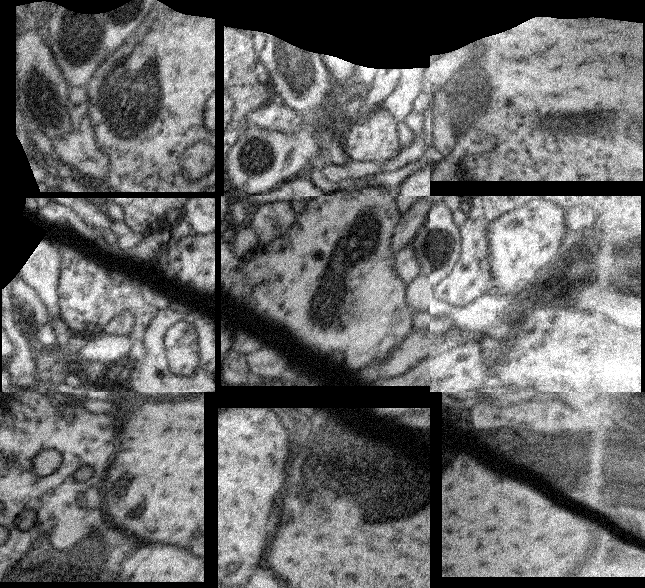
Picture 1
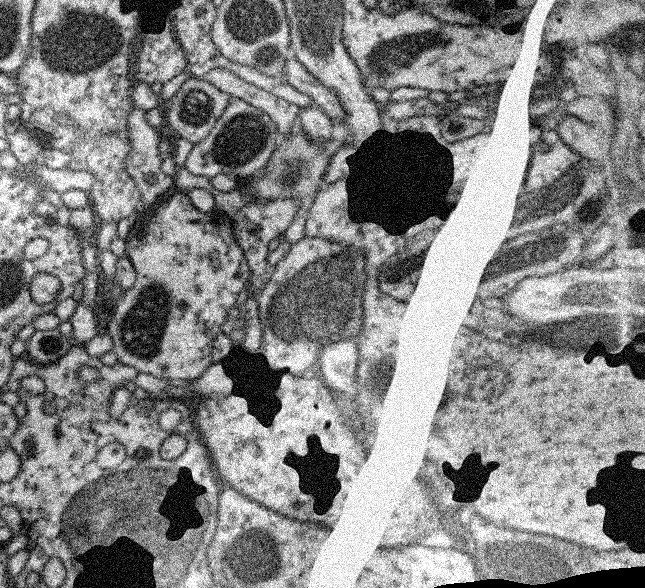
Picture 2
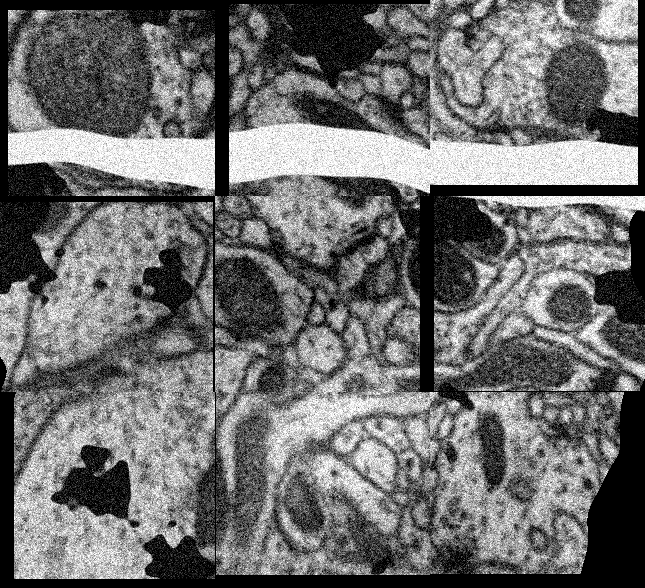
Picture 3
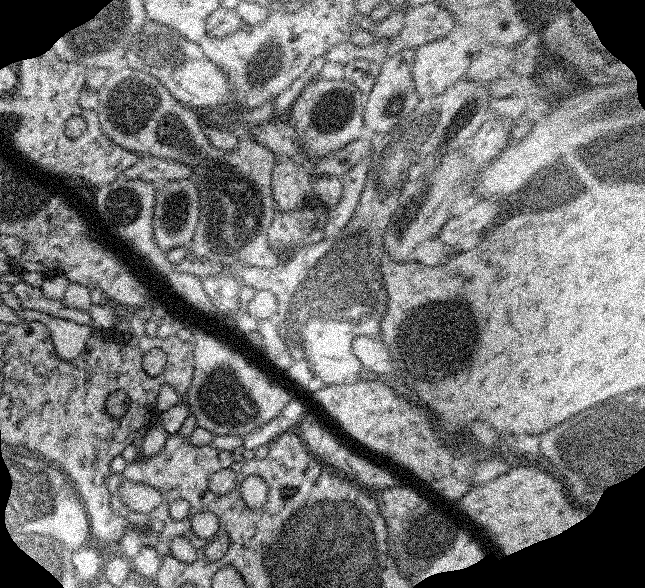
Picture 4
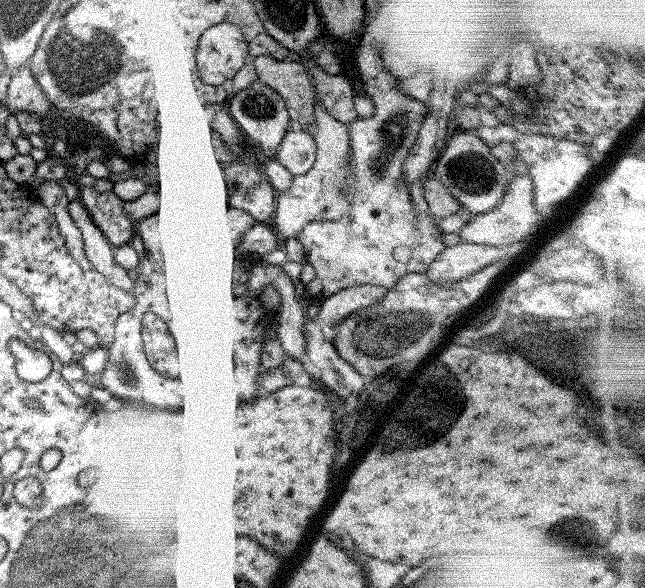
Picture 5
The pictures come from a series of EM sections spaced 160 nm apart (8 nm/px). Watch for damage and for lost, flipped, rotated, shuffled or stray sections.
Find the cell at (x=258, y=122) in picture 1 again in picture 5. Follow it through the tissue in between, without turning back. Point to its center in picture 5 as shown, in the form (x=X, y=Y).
(x=290, y=79)

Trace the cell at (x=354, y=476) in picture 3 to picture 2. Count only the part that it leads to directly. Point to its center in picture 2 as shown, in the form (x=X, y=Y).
(x=551, y=158)

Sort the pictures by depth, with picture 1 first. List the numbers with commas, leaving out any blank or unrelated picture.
1, 5, 4, 2, 3

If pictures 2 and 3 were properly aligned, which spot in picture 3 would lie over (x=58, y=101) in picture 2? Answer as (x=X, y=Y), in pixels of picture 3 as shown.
(x=514, y=43)

